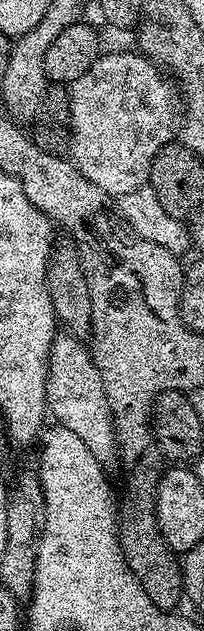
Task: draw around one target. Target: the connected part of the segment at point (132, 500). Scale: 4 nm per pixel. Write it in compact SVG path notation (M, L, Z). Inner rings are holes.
M149 468L130 474L125 497L122 500L120 497L119 500L119 535L127 566L131 566L135 578L139 578L143 590L147 590L147 598L151 598L151 602L160 612L172 613L173 607L180 605L183 600L183 578L178 553L171 546L167 546L157 525L155 489L158 479L158 473L153 473Z

